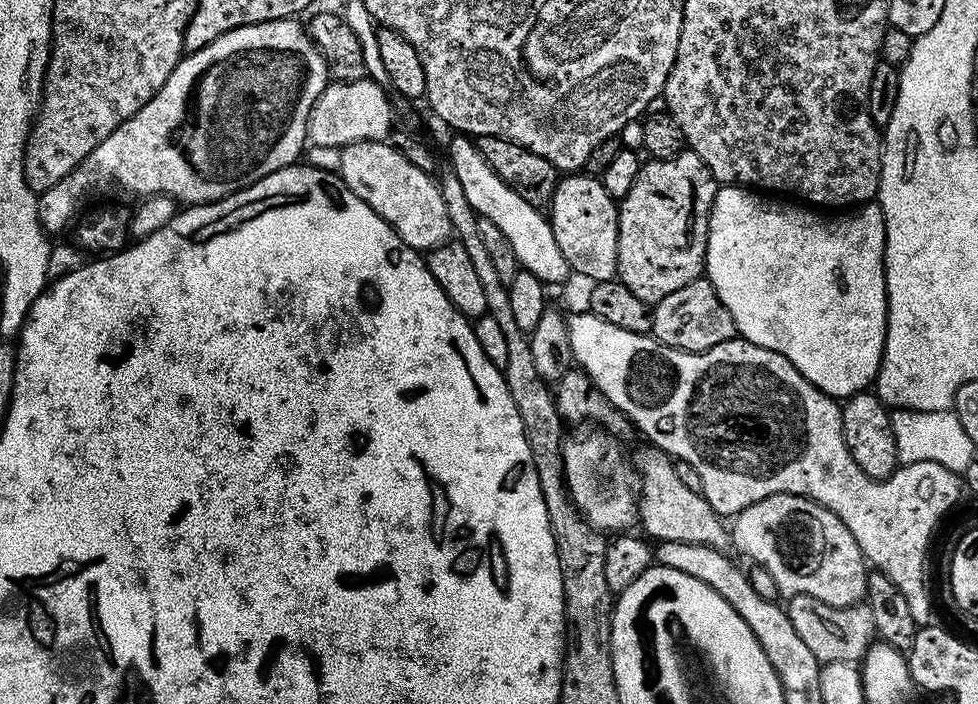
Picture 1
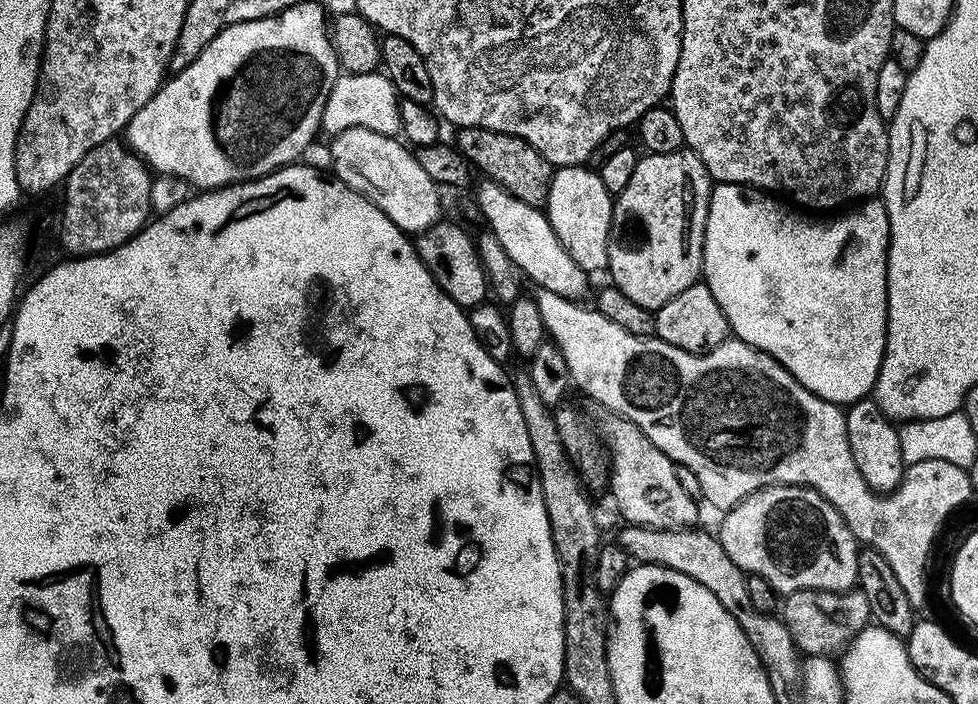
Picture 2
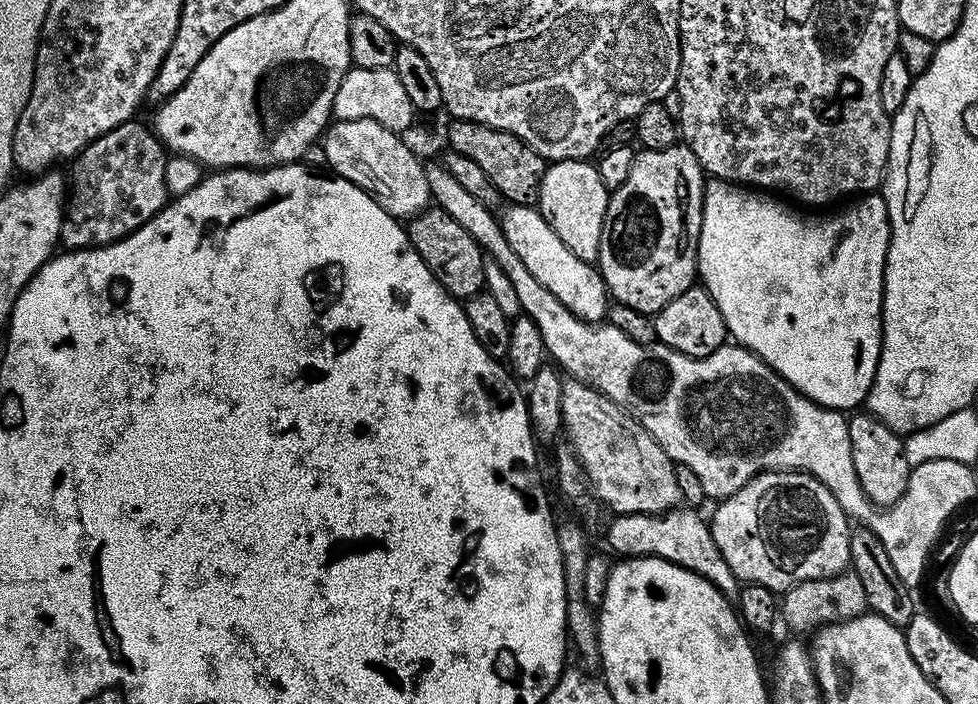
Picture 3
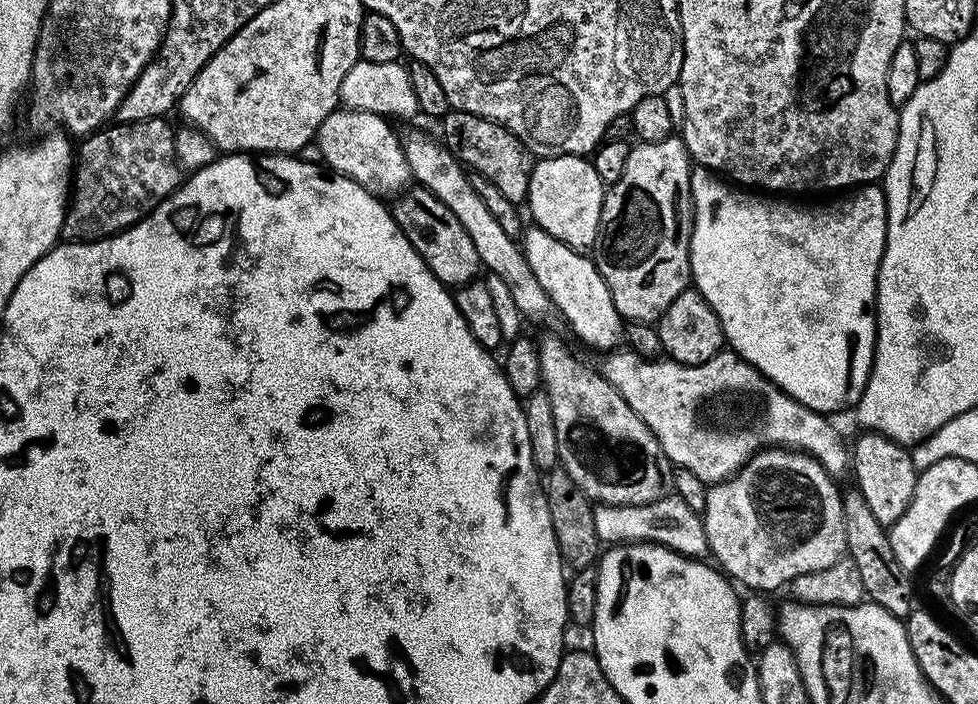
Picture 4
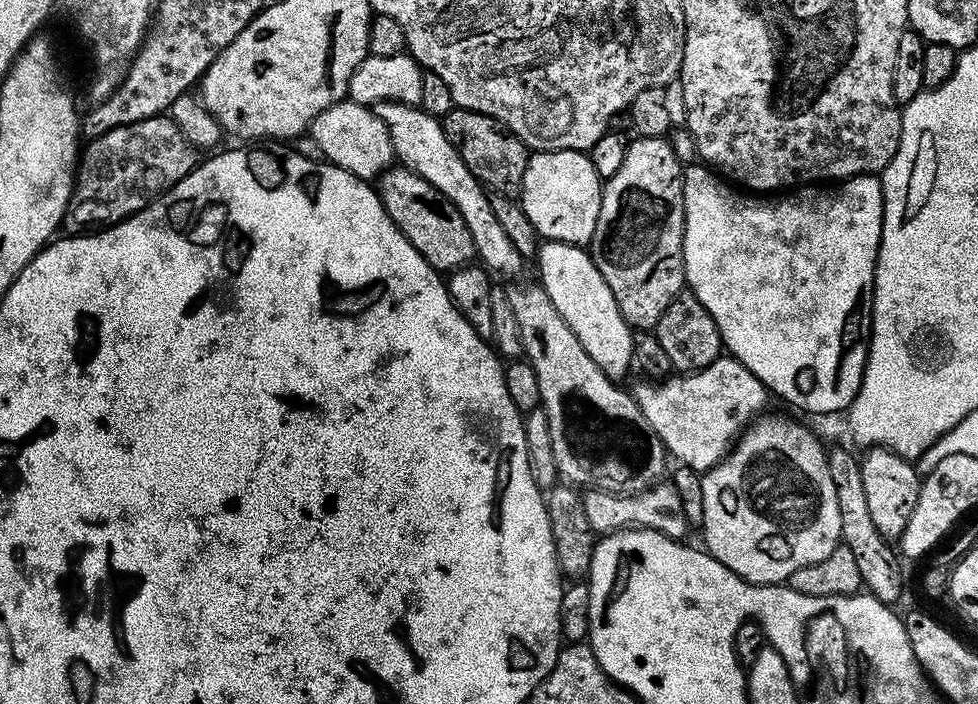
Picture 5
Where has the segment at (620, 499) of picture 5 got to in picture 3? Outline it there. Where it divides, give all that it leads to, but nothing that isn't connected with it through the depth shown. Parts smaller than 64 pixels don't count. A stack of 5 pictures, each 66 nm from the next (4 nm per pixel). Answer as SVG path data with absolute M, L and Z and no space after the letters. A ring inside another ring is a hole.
M677 506L670 512L660 514L626 514L613 515L608 524L608 544L617 557L653 556L662 558L671 564L682 566L702 578L706 578L722 595L732 598L737 595L738 581L734 570L722 558L722 550L714 542L709 521L699 516L692 506Z

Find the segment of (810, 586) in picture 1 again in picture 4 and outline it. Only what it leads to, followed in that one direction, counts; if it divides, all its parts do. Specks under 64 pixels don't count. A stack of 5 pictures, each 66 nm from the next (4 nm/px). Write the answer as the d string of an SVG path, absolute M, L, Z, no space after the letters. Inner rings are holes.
M765 448L756 452L746 463L743 464L729 480L724 480L721 484L711 485L706 498L706 510L702 514L704 517L704 529L708 535L708 546L711 555L716 555L715 563L737 585L745 584L748 590L759 590L764 594L771 594L775 588L791 585L798 574L810 574L810 570L826 570L826 566L834 566L841 556L845 555L844 546L844 515L842 514L842 492L836 489L837 481L828 471L822 467L818 461L806 452L798 452L790 448Z

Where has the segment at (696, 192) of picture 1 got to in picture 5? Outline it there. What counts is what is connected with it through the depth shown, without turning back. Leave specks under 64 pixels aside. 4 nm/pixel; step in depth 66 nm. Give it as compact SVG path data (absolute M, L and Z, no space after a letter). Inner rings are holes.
M663 136L629 139L622 166L618 166L616 174L603 181L598 226L594 226L590 255L602 278L606 278L606 286L610 286L610 294L614 294L614 302L618 302L622 318L633 330L655 329L662 314L666 314L666 306L670 306L677 294L685 291L683 185L682 162Z

